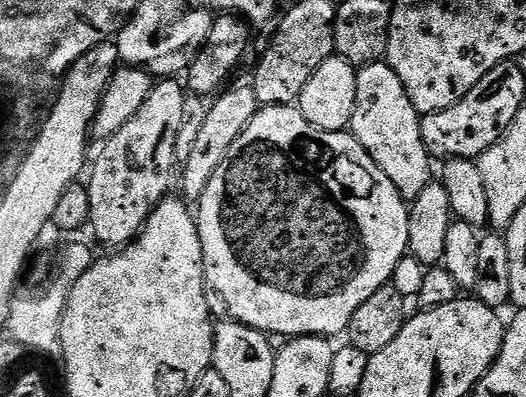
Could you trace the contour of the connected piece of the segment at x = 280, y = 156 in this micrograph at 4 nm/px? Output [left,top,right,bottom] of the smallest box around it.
[196,104,410,339]

